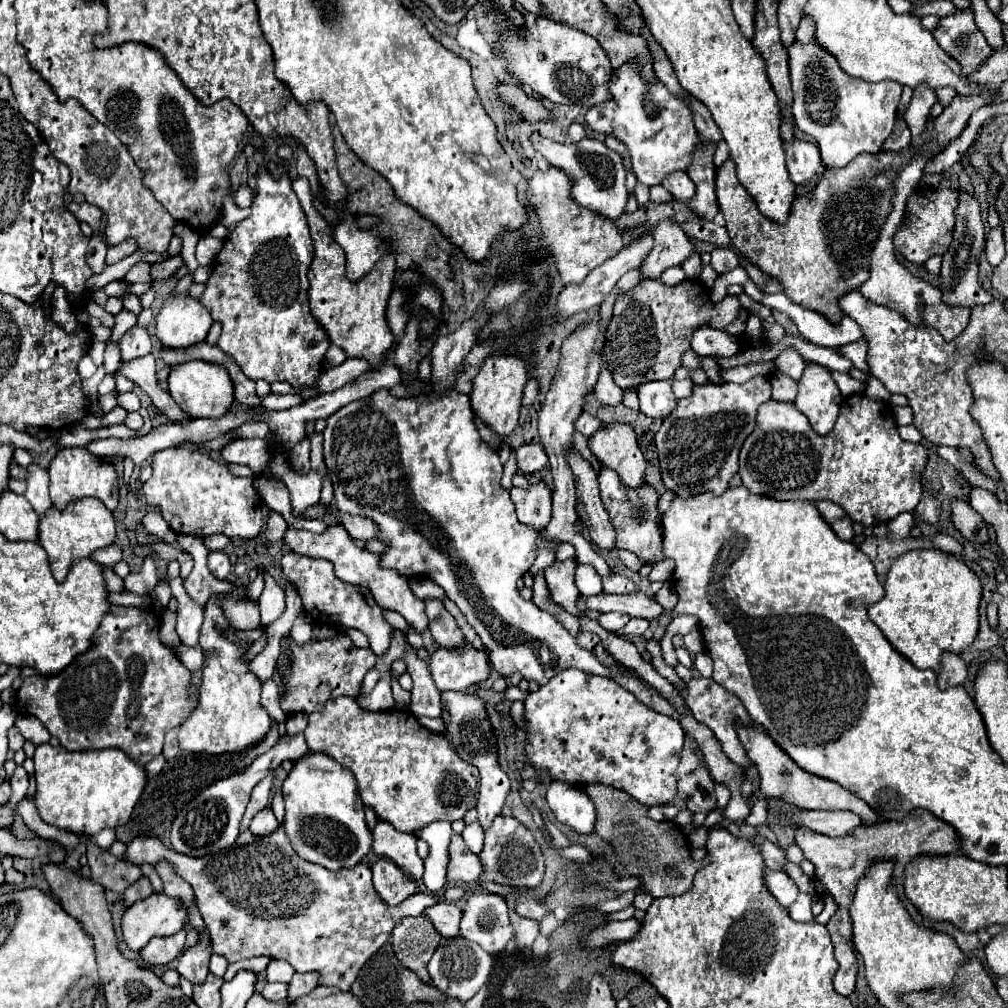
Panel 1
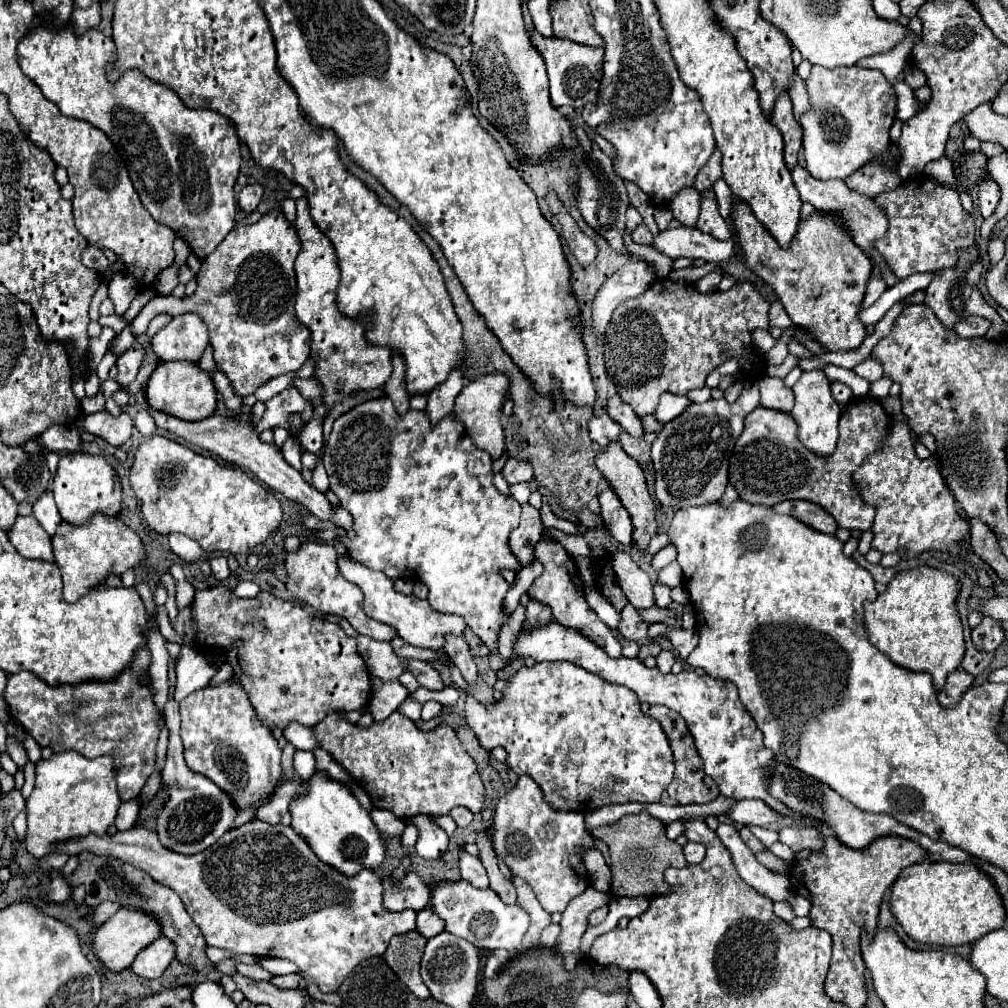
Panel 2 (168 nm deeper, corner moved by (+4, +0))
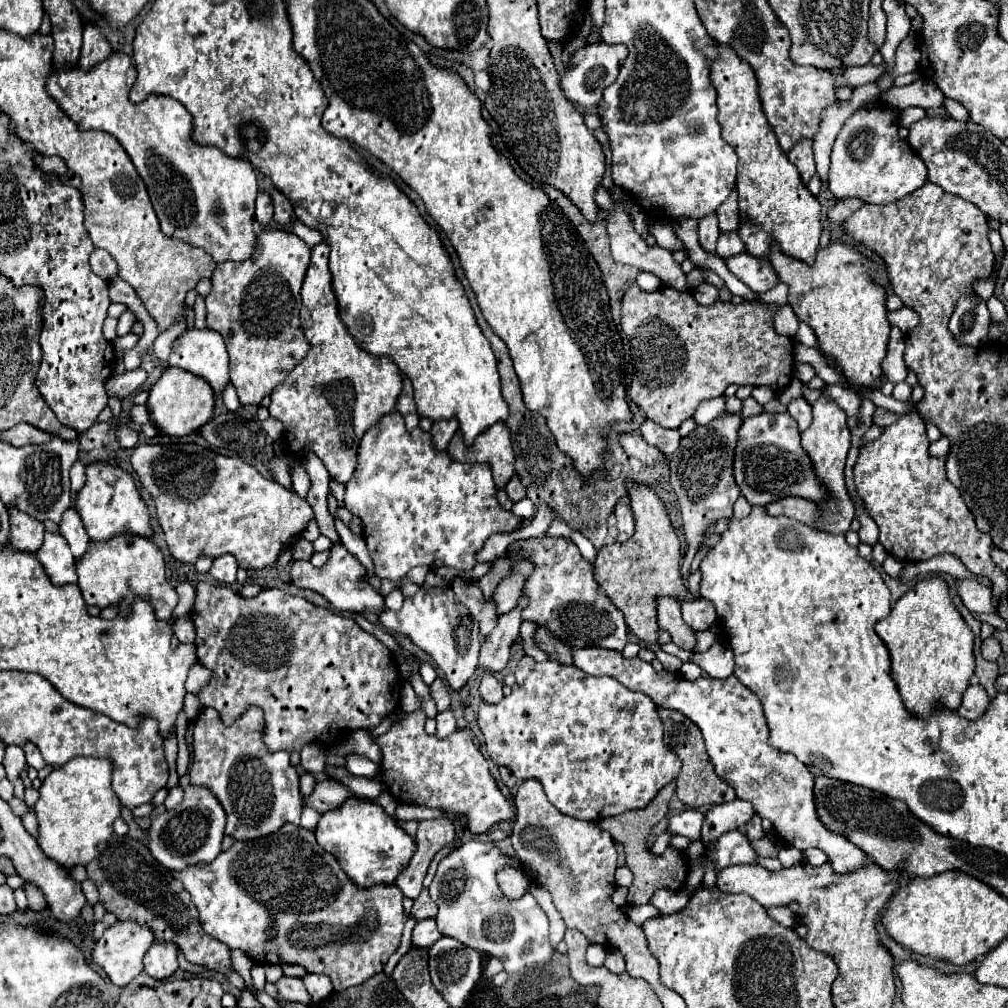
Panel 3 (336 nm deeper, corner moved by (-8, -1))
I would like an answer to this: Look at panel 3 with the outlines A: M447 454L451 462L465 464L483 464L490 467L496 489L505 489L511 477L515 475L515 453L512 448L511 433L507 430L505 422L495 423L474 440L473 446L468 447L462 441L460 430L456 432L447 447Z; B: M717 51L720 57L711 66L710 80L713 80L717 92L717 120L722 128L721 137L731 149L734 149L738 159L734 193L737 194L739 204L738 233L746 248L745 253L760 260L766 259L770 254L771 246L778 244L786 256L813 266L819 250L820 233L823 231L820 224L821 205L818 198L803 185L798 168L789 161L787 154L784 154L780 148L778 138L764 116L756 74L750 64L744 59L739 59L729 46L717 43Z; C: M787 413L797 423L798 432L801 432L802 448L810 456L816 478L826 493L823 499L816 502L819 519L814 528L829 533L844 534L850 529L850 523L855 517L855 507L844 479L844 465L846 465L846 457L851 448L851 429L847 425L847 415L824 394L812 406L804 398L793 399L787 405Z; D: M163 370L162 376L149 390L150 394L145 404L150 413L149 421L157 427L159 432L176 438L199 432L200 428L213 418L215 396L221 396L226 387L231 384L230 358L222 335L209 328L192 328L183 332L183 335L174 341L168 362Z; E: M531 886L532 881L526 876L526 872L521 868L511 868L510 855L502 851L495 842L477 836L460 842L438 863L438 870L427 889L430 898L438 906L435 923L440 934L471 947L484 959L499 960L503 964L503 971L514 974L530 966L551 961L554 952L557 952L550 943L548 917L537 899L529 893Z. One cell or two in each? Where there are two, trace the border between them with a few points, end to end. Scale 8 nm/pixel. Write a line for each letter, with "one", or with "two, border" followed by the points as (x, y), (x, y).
A: one
B: one
C: two, border (811, 406), (812, 422), (801, 432)
D: two, border (165, 365), (182, 368), (201, 376), (209, 384), (215, 395)
E: two, border (510, 868), (503, 867), (496, 874), (501, 892), (511, 899), (519, 899), (528, 893)

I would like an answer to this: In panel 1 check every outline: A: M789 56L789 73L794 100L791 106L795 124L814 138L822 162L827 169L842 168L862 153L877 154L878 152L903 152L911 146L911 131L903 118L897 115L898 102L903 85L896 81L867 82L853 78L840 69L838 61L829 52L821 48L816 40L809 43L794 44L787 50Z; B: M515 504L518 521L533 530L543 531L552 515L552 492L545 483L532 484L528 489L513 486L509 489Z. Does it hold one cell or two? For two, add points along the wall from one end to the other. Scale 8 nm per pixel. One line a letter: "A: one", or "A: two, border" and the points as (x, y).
A: two, border (898, 117), (892, 130), (883, 142), (881, 150)
B: one

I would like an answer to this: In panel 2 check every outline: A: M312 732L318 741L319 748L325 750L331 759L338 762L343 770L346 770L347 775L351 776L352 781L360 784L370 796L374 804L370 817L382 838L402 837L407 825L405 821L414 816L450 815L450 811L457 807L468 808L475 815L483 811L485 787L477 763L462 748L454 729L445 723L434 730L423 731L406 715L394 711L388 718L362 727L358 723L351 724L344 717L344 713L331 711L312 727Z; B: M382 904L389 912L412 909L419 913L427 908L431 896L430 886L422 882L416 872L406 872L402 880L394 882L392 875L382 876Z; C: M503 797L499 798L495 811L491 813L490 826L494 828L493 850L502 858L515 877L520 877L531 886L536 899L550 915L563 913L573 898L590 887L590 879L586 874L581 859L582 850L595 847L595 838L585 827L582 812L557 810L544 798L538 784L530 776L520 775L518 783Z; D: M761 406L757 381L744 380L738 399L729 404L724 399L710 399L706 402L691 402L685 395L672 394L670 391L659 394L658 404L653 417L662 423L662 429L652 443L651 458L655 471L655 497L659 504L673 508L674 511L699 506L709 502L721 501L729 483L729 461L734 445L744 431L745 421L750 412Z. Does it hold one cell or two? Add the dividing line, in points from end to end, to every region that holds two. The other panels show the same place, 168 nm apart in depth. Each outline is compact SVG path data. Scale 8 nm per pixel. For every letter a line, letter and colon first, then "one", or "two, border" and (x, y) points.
A: two, border (374, 809), (388, 809), (396, 817), (404, 821)
B: one
C: one
D: two, border (691, 402), (678, 415), (662, 425)

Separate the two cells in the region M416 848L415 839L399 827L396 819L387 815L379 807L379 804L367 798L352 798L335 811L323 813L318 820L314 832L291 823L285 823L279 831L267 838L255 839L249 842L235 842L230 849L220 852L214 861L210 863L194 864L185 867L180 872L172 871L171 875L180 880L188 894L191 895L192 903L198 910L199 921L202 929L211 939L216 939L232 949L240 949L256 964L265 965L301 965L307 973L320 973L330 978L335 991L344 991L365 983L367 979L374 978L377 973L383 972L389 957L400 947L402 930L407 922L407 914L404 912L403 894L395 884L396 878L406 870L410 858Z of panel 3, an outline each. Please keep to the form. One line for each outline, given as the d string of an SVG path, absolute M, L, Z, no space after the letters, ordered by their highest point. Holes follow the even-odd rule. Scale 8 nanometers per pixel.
M352 798L339 809L321 814L313 833L318 845L334 855L342 871L361 889L395 884L416 848L415 839L398 826L396 819L367 798Z
M285 823L279 831L267 838L255 839L249 842L235 842L230 849L220 852L214 861L210 863L194 864L185 867L180 872L172 871L171 875L180 880L188 894L191 895L192 903L198 910L199 921L202 929L211 939L216 939L232 949L240 949L244 954L256 964L265 965L301 965L306 968L307 973L320 973L330 978L335 991L344 991L352 987L357 987L365 983L367 979L374 978L377 973L383 972L384 966L389 957L400 947L400 938L403 936L402 930L407 922L407 914L404 912L403 894L396 884L375 885L368 889L361 889L352 883L345 871L342 871L340 864L336 861L334 855L318 845L315 839L315 833L291 823Z

